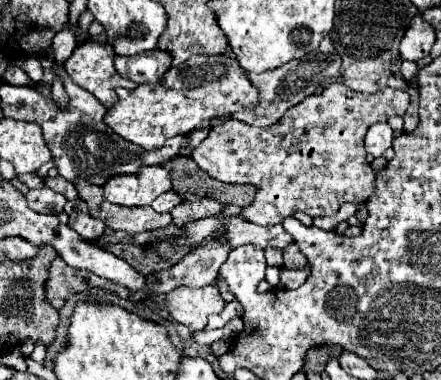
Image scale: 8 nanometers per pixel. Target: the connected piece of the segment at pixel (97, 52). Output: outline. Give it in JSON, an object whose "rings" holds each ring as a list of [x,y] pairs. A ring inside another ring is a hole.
{"rings":[[[86,40],[84,44],[76,46],[72,56],[64,62],[64,68],[78,86],[94,94],[106,108],[110,108],[116,102],[114,90],[118,86],[128,90],[136,88],[136,84],[116,74],[114,58],[116,54],[108,40]]]}

